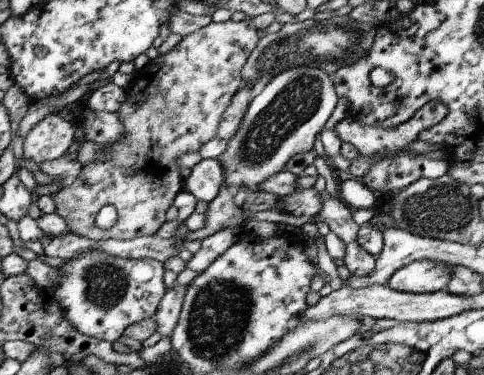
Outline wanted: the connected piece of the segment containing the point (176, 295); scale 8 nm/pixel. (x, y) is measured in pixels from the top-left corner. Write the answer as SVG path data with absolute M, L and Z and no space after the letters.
M174 282L172 288L165 289L152 319L155 321L156 331L162 336L170 336L177 322L182 298L184 297L187 285L179 285Z

